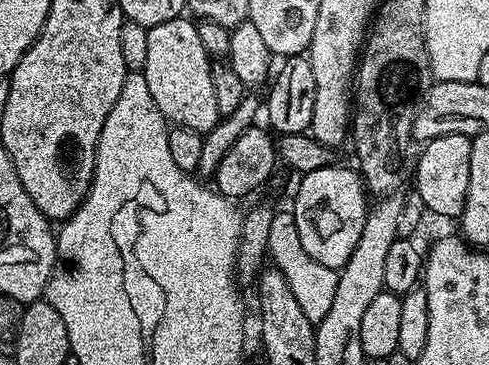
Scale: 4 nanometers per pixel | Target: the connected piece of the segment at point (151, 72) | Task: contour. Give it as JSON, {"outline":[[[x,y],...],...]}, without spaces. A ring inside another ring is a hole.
{"outline":[[[180,17],[147,28],[147,36],[149,57],[145,57],[142,72],[149,84],[149,93],[153,93],[153,101],[157,101],[157,109],[161,109],[168,124],[200,133],[214,129],[221,116],[217,109],[217,96],[213,94],[213,59],[201,45],[196,24],[190,18]]]}

